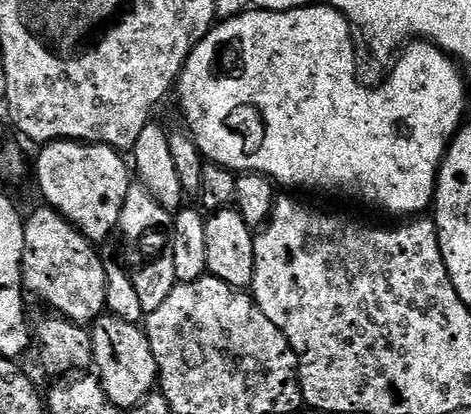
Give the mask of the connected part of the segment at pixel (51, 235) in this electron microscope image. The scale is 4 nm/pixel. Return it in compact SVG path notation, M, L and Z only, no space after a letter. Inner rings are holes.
M41 207L24 221L24 251L22 252L22 288L27 294L39 297L53 312L69 321L93 323L106 309L106 264L97 253L95 242L84 236L74 224L54 209Z

